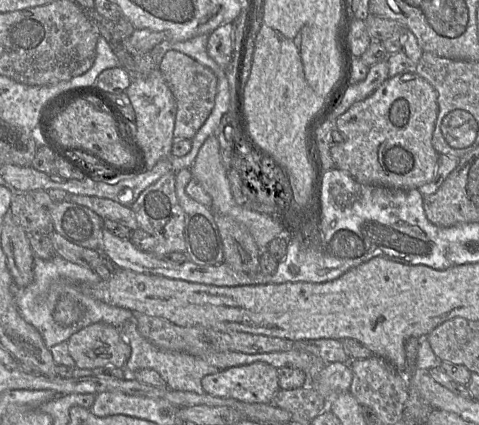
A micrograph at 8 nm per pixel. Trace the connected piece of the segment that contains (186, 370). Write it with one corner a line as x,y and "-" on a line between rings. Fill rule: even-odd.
133,314
132,318
125,321
119,329
131,348
131,355
123,367
128,374
141,369
152,369
161,376
170,389
203,394
205,392
201,385
202,378
220,371
219,368
209,364
201,357
158,348
140,334

